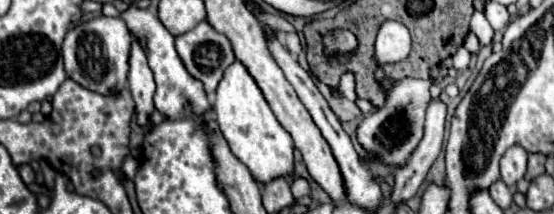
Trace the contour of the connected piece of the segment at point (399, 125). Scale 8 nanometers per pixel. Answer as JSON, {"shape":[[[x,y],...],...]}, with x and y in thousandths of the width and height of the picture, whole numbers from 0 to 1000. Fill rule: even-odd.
{"shape":[[[690,322],[675,341],[679,388],[690,425],[697,425],[697,472],[686,509],[657,547],[643,603],[643,640],[650,687],[657,696],[653,762],[682,752],[690,771],[722,790],[736,762],[744,706],[755,687],[762,631],[765,631],[765,537],[780,472],[776,453],[776,379],[729,360],[729,369],[704,369]]]}

